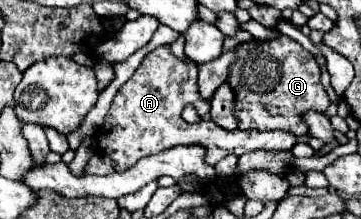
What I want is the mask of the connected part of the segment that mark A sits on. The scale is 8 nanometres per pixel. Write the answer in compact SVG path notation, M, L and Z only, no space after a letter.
M169 45L157 47L149 55L145 55L133 77L117 91L105 123L93 137L97 151L111 157L115 163L115 171L121 173L123 169L133 167L135 161L139 161L141 157L161 153L175 145L205 145L205 161L209 161L209 165L215 165L227 155L241 157L243 153L251 153L257 149L285 151L293 149L293 145L297 143L297 137L285 131L245 131L237 141L231 139L229 143L225 133L213 133L213 125L209 125L209 133L203 133L203 125L191 125L183 121L181 113L187 103L193 103L197 113L209 111L209 101L203 101L199 95L197 65L177 59L169 51Z

